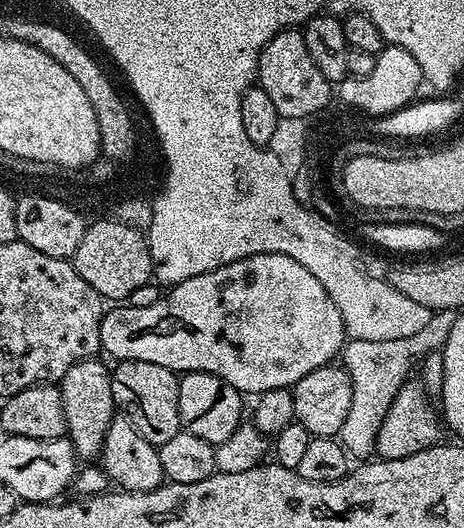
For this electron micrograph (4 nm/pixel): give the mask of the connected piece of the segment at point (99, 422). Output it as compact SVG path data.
M87 358L84 362L74 364L74 368L66 372L66 376L60 379L58 385L66 412L66 424L68 425L66 436L74 444L77 455L81 459L95 459L92 457L95 454L97 457L103 451L106 430L110 428L112 419L118 414L109 367L107 365L104 367L96 358Z

